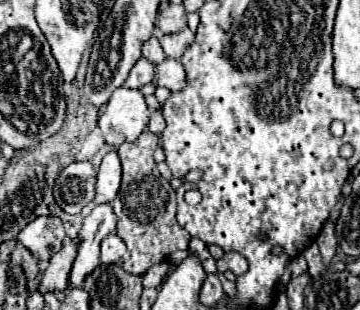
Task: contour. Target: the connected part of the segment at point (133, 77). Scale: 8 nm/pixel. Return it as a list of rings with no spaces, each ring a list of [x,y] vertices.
[[[139,58],[137,64],[129,72],[125,86],[127,88],[141,88],[141,86],[153,82],[153,76],[155,76],[155,66],[147,58]]]

